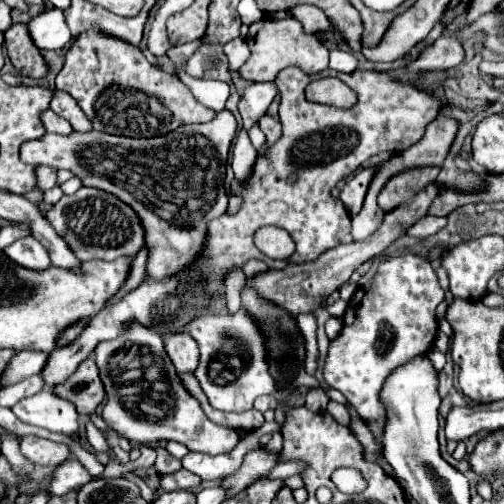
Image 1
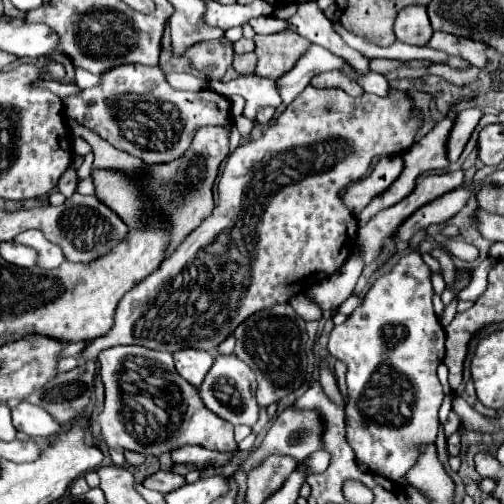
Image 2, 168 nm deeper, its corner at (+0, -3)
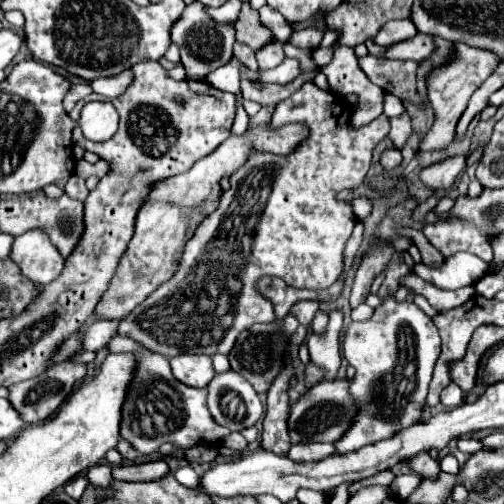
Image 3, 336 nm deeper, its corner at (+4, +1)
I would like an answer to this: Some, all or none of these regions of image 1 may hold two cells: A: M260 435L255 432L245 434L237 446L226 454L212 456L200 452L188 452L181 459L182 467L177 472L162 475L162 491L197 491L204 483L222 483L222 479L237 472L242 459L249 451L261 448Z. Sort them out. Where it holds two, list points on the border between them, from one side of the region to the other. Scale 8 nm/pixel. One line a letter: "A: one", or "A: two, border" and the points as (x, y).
A: two, border (181, 467), (196, 474), (203, 483)

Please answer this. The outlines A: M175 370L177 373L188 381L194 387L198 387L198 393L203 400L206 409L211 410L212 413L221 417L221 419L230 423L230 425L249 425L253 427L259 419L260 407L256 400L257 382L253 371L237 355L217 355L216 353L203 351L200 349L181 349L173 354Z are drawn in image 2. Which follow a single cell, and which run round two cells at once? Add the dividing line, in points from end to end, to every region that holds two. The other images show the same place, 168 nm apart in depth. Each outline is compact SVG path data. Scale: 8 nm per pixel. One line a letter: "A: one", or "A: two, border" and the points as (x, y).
A: two, border (214, 353), (210, 369), (197, 386)

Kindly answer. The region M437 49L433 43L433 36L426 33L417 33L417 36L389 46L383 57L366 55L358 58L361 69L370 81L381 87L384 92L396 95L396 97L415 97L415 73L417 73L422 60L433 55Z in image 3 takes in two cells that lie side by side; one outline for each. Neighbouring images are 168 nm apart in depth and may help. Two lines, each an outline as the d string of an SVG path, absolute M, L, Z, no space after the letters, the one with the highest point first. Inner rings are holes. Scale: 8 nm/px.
M417 33L417 36L389 46L384 57L390 59L402 59L412 61L422 61L433 55L437 49L433 43L433 36L426 33Z
M366 55L358 58L370 81L396 97L415 97L415 73L422 61L390 59Z

